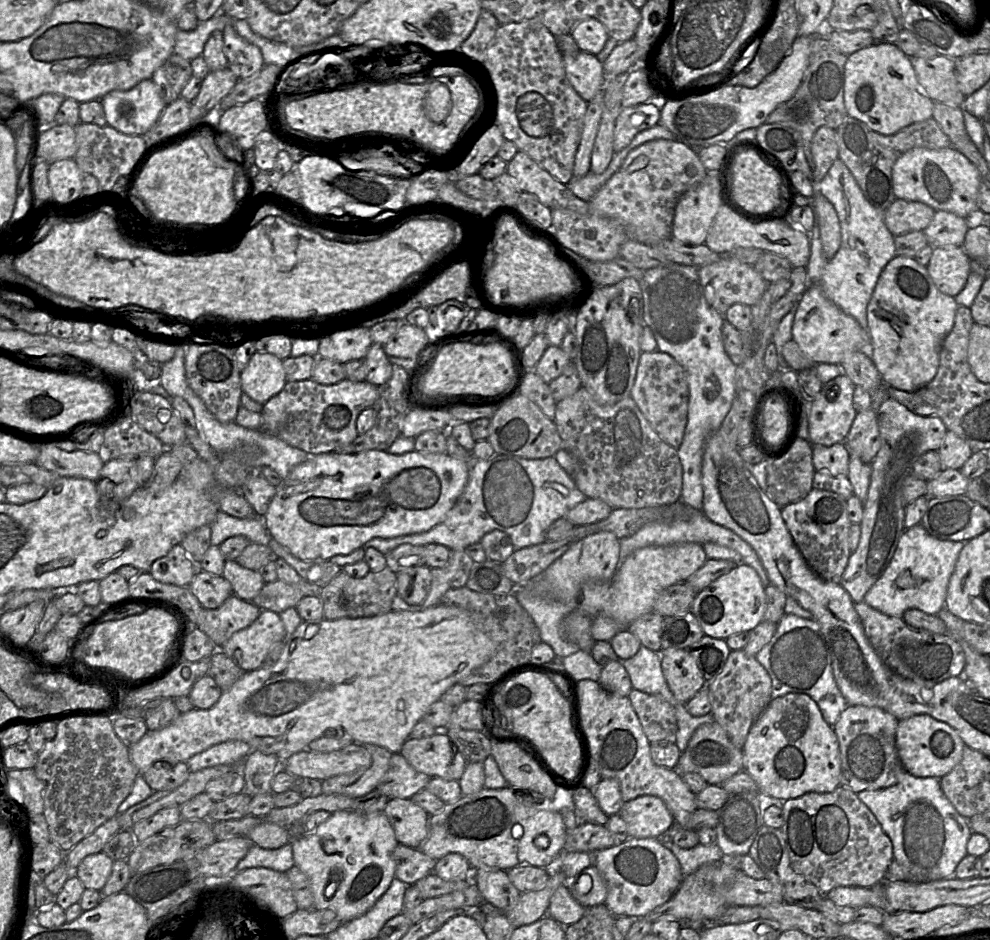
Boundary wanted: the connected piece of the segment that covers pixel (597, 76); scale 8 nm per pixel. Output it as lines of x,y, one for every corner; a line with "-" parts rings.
579,51
577,55
564,55
566,76
575,91
586,102
605,86
603,63
596,56

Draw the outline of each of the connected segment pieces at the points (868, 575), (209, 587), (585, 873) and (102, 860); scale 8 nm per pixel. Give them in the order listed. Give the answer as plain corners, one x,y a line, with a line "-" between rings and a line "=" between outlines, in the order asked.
886,397
877,408
881,447
872,461
870,486
860,522
861,536
857,549
850,555
840,585
848,591
854,603
863,602
865,595
883,574
905,532
907,503
902,493
902,481
911,474
913,462
928,451
937,451
948,431
936,416
921,416
898,401
=
197,569
189,588
206,609
218,608
233,595
231,583
223,575
211,574
201,569
=
591,865
565,884
573,897
584,907
603,904
607,897
607,884
599,870
=
104,852
86,856
74,870
85,889
100,891
112,872
113,860

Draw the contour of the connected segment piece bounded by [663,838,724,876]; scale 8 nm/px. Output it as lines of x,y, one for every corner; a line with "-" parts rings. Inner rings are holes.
664,838
663,844
679,861
684,876
695,872
705,864
720,861
724,855
717,844
707,846
699,843
693,848
684,849
675,845
669,838

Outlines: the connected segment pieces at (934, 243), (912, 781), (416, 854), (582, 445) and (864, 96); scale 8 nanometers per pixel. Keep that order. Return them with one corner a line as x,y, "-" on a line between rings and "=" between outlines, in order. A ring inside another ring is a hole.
939,210
935,212
932,221
923,232
928,244
934,248
941,246
962,247
968,229
966,218
=
904,772
899,782
891,787
874,791
864,790
857,793
856,795
858,796
858,799
869,808
877,821
880,823
884,833
890,838
893,847
893,860
906,868
909,872
913,873
913,881
907,882
929,882
950,878
954,875
958,863
966,855
968,855
967,843
973,831
970,828
968,819
961,816
951,804
951,802
947,799
947,797
944,795
943,791
941,790
940,779
937,779
935,777
915,777
907,772
=
398,843
392,853
395,862
395,877
414,884
419,879
433,872
436,859
425,854
419,848
=
581,386
576,393
557,403
554,422
562,439
562,449
565,449
574,460
574,483
587,498
600,499
612,507
612,509
664,506
680,500
682,490
682,465
678,457
677,449
665,443
658,436
631,396
614,405
601,405
584,386
=
873,43
847,58
844,66
844,105
850,117
862,121
875,132
893,135
913,123
931,118
934,101
922,91
910,57
895,44

